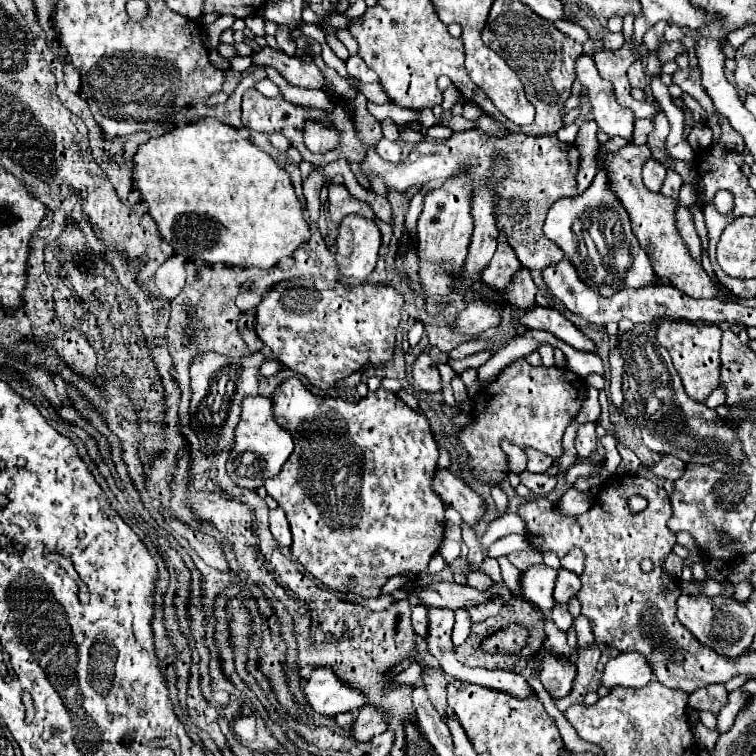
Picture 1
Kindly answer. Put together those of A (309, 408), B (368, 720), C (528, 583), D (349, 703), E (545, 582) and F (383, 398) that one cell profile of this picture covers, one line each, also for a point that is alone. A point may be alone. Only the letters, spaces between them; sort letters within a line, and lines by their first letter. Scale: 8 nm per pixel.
A F
B
C E
D

